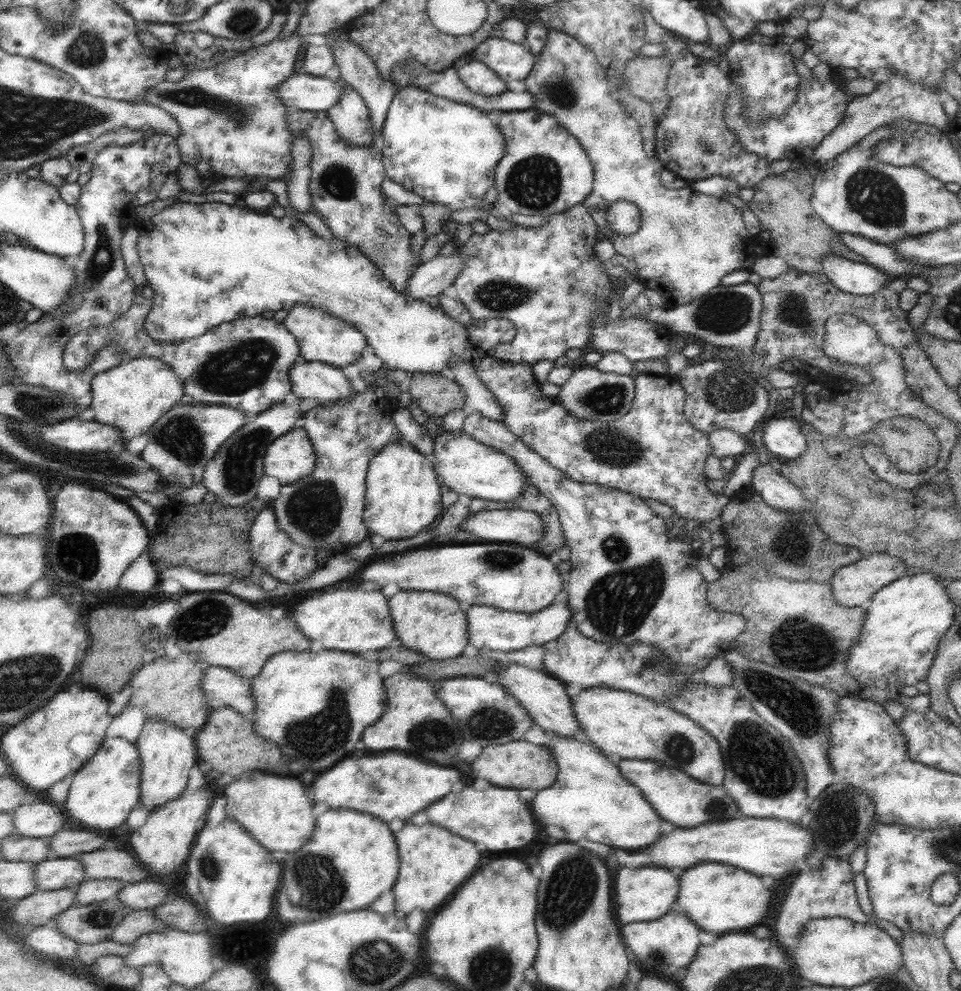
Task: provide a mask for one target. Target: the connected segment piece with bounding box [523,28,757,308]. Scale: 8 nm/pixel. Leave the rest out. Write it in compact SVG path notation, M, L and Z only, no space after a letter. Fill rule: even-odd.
M547 30L545 46L535 56L533 68L529 76L523 80L525 92L535 96L533 110L551 114L571 136L579 140L583 146L591 166L593 166L593 190L589 196L581 202L591 220L597 224L599 232L605 234L607 240L611 240L615 254L631 260L635 264L635 276L643 284L645 290L657 292L661 300L665 302L665 308L675 308L681 304L689 304L691 300L707 294L711 288L721 284L721 278L729 272L751 272L757 256L751 250L753 238L747 234L743 222L741 222L741 210L737 210L727 200L719 200L713 196L705 196L701 192L695 192L691 186L685 190L669 190L661 184L659 174L665 170L663 164L653 156L647 156L643 150L643 138L641 138L641 126L633 116L625 112L625 108L619 104L619 100L613 98L611 84L605 78L603 68L597 64L593 52L575 40L573 36L553 30ZM613 202L633 202L641 212L641 228L639 232L631 236L623 236L613 232L607 226L607 206Z

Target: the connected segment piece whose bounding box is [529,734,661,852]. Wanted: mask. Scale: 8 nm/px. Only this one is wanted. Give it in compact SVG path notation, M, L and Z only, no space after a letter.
M545 736L549 740L543 748L549 748L549 754L553 756L557 780L547 790L535 792L529 802L539 826L559 826L569 842L589 840L611 848L617 846L625 852L641 852L643 846L653 844L661 836L661 818L657 812L645 802L639 788L627 782L617 766L607 762L595 746L571 738Z

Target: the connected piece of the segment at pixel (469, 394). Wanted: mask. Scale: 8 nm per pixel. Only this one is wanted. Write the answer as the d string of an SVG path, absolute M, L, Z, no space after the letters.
M455 358L447 368L455 374L455 384L463 392L465 406L461 410L465 412L465 416L481 414L487 420L495 420L495 422L503 420L501 406L497 406L497 402L491 396L491 392L477 378L477 374L473 370L473 364L469 360L457 360Z

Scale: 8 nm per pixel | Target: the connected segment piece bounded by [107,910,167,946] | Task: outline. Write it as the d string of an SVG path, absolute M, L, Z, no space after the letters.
M133 910L127 912L125 918L113 928L109 934L109 942L115 944L133 944L139 936L149 934L149 932L163 932L167 926L153 916L153 910Z

